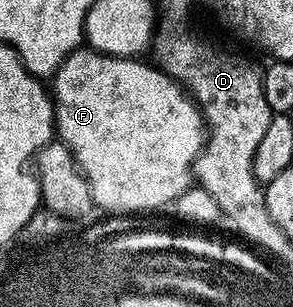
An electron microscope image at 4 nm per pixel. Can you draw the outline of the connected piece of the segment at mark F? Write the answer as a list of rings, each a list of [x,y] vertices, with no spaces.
[[[81,46],[75,52],[70,53],[58,66],[55,76],[50,80],[50,95],[54,105],[54,132],[59,143],[65,144],[76,159],[84,177],[92,188],[92,202],[97,209],[105,208],[108,212],[148,212],[151,208],[160,208],[163,204],[171,205],[194,180],[194,165],[196,155],[204,151],[206,143],[206,125],[204,117],[196,101],[180,87],[177,80],[171,80],[165,72],[151,63],[143,64],[143,59],[129,58],[126,56],[103,56],[101,52],[95,52],[91,46]]]

